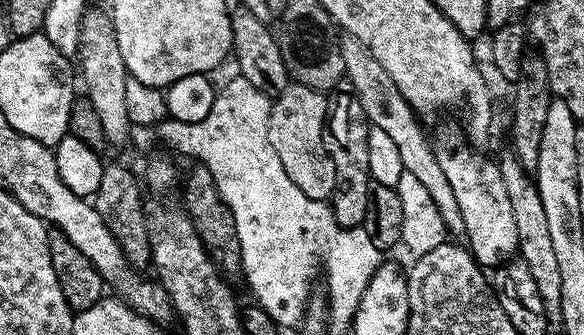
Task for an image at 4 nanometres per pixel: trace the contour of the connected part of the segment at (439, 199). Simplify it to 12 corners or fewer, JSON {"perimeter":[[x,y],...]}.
{"perimeter":[[356,36],[338,43],[370,125],[424,184],[447,231],[465,235],[435,147],[396,80]]}

